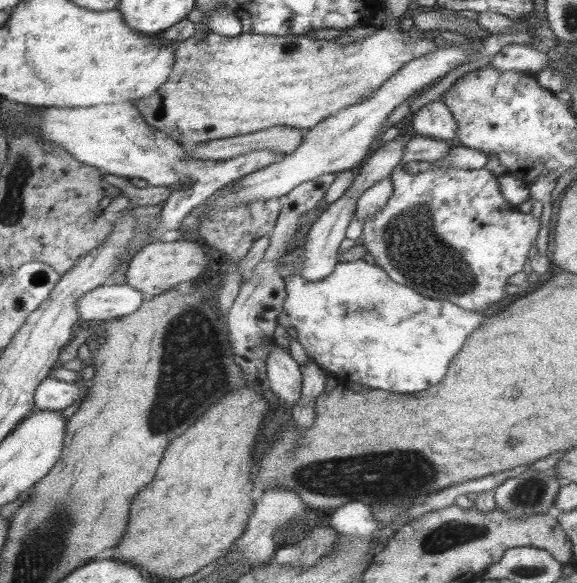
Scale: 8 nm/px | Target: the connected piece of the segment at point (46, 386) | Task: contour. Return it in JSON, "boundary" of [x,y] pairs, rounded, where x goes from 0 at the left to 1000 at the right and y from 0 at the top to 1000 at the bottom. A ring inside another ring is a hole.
{"boundary":[[[80,647],[69,654],[57,678],[61,705],[90,703],[107,705],[121,696],[137,681],[140,690],[147,683],[153,664],[111,655],[88,647]]]}

